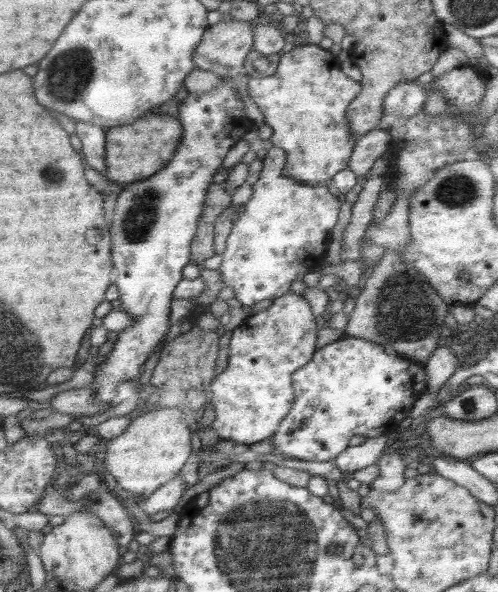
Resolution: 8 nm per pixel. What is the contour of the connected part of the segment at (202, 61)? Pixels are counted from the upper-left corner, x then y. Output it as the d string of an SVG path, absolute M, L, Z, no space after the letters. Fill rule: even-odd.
M229 21L220 22L210 26L205 31L205 36L201 40L200 46L197 47L196 55L193 57L194 64L198 69L208 70L220 76L231 76L231 80L236 81L236 89L240 91L241 100L247 105L247 114L250 120L254 120L256 127L265 124L264 113L258 108L258 105L252 100L247 86L250 77L244 70L244 60L248 52L253 49L254 31L253 24L250 21ZM240 80L240 82L238 82Z

